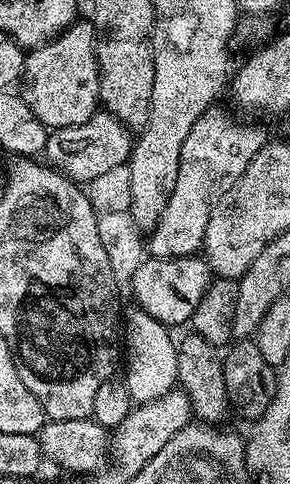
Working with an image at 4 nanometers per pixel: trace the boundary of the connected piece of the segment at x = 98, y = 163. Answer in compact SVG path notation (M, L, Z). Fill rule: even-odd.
M99 110L79 126L52 129L45 143L43 156L52 167L70 180L88 182L101 177L106 170L111 170L111 166L126 163L129 155L133 153L134 143L130 129L123 122L119 122L119 118Z

